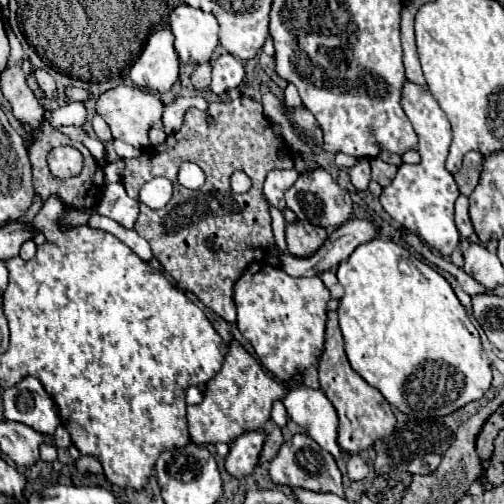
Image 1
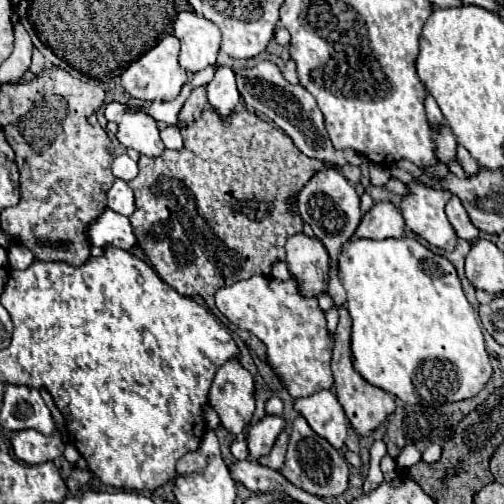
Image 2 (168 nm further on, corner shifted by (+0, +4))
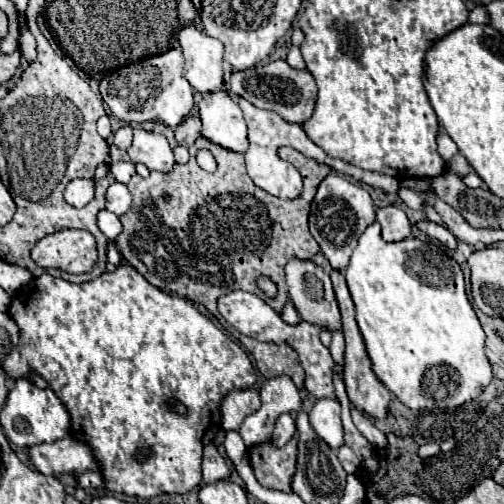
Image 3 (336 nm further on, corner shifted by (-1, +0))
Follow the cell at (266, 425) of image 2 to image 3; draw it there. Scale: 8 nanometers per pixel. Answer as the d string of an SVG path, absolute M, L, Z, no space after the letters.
M281 414L275 422L275 428L273 428L273 436L271 436L271 442L273 446L285 446L289 438L293 438L295 434L295 422L289 414Z

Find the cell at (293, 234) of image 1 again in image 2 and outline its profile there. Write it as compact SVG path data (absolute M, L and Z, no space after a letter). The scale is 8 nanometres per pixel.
M296 234L286 242L286 262L288 270L298 282L302 296L312 298L328 290L328 252L320 246L320 240L308 238L306 234Z

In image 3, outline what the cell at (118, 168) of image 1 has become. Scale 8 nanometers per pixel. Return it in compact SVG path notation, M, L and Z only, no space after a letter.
M117 162L117 164L111 166L111 170L113 170L115 180L123 182L123 184L127 184L129 178L135 174L135 166L131 162Z

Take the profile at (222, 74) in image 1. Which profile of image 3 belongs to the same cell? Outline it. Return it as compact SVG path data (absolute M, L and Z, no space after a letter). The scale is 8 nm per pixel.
M227 90L205 94L203 102L199 104L199 116L203 122L201 136L209 138L211 142L227 150L235 150L235 152L247 150L249 146L247 126L241 108Z

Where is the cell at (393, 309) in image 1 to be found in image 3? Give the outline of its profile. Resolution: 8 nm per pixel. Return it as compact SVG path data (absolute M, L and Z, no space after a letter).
M379 222L367 226L347 266L347 286L355 302L357 324L365 340L375 376L411 410L457 408L475 400L491 382L491 364L483 352L485 332L465 294L459 264L439 246L407 238L401 244L387 244L379 234Z

